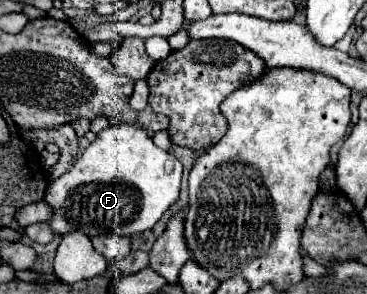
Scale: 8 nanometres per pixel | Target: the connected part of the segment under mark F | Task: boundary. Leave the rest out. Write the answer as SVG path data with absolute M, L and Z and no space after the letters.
M134 124L108 126L84 150L84 154L76 160L70 172L50 182L44 196L44 200L54 208L54 218L50 220L50 226L58 236L72 230L80 230L86 236L98 236L108 232L126 236L140 234L144 230L150 230L162 218L162 214L178 200L180 178L182 178L182 162L174 154L158 148L144 128Z

